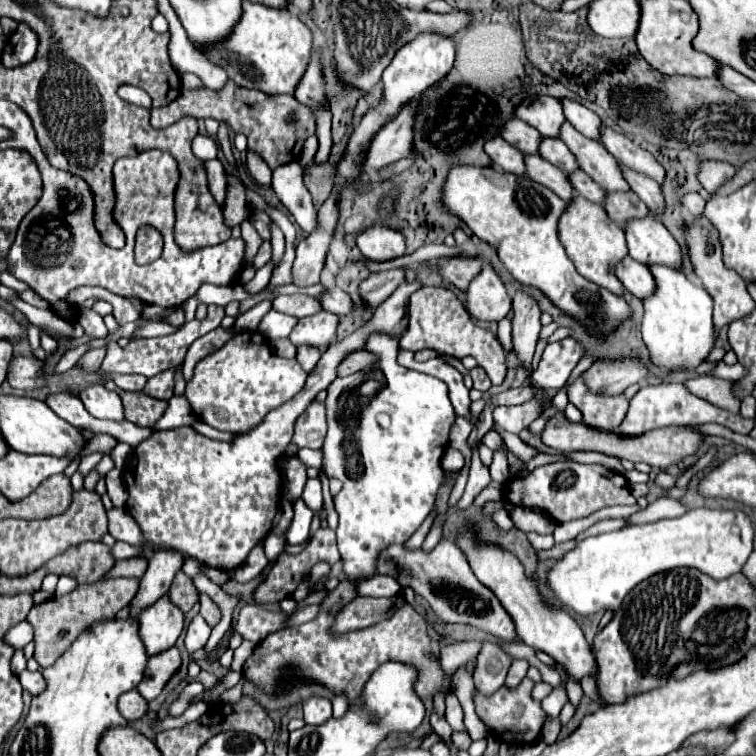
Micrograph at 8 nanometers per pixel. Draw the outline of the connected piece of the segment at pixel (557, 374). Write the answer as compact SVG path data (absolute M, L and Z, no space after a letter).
M567 337L557 343L547 343L537 369L531 373L531 381L539 387L559 389L565 385L569 373L583 357L581 345Z

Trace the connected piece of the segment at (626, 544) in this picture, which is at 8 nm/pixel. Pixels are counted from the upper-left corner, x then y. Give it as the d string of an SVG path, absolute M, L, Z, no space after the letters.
M703 507L703 509L691 509L691 511L687 511L685 515L675 517L675 519L661 519L661 521L655 521L655 523L645 523L645 525L641 525L641 527L639 527L639 525L627 525L627 527L623 527L623 529L619 529L619 531L611 531L611 533L587 537L587 539L579 541L579 543L575 545L575 549L567 551L563 559L555 561L555 565L547 571L547 585L549 585L549 589L555 593L555 597L559 599L561 605L573 609L573 611L579 613L579 615L593 615L593 613L597 613L597 611L617 611L619 605L623 603L623 597L625 597L637 583L641 583L643 579L647 579L647 577L651 577L651 575L655 575L655 573L659 573L659 571L667 571L667 569L675 569L675 567L695 567L695 569L707 573L707 575L713 577L713 579L727 579L727 577L731 577L731 575L735 575L735 573L739 573L739 571L743 569L743 565L745 565L745 561L747 561L747 557L749 557L751 551L753 551L753 527L751 527L751 521L749 521L749 517L747 517L745 513L741 513L741 511L723 511L723 509L705 509L705 507Z

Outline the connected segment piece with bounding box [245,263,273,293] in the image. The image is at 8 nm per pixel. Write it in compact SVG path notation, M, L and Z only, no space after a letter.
M267 263L267 265L261 267L261 269L257 269L255 277L245 285L245 289L251 291L251 293L259 293L259 291L263 291L263 289L269 285L271 271L273 271L273 265L271 265L271 263Z

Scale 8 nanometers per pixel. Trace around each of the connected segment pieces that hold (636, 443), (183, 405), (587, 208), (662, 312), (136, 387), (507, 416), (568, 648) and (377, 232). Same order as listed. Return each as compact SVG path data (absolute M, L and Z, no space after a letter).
M557 411L549 421L547 427L541 435L543 443L553 447L553 449L561 449L565 453L573 453L573 451L599 451L605 455L615 455L619 459L629 459L633 463L637 461L645 461L651 467L659 467L665 469L671 463L679 463L683 457L693 455L699 449L699 441L701 441L701 433L693 431L693 429L685 429L685 427L663 427L663 429L653 429L641 435L633 435L633 437L625 437L621 435L617 429L615 431L601 431L595 429L587 423L571 423L567 421L563 411Z
M171 397L165 415L153 425L153 429L171 429L171 427L179 427L179 425L193 425L193 423L195 423L195 415L191 413L187 399Z
M579 195L573 197L573 201L569 203L567 211L563 213L563 217L559 221L559 239L561 239L567 255L575 263L575 269L583 277L597 283L599 287L609 289L615 295L621 295L621 297L625 295L625 287L615 275L615 265L619 261L623 261L629 253L627 241L625 241L625 231L607 217L607 211L603 209L603 205L589 203Z
M651 265L651 273L657 281L653 297L645 299L643 315L643 341L651 353L651 361L667 371L691 371L707 361L715 347L715 323L711 319L713 301L709 293L691 283L683 271L675 271L667 265Z
M119 373L113 377L115 385L121 387L121 389L127 389L127 391L141 391L143 389L143 383L147 381L143 375L137 375L137 373Z
M535 399L523 405L497 405L493 411L495 423L509 433L519 433L521 429L529 427L539 415L541 415L541 407Z
M465 529L461 533L459 547L465 551L469 565L473 569L473 573L477 575L477 579L483 585L487 585L497 595L497 599L507 609L507 613L511 613L515 627L519 629L519 639L523 643L527 643L529 647L533 647L537 651L551 655L557 661L557 665L569 675L569 679L581 681L587 675L593 679L597 677L597 665L595 665L595 655L591 651L591 643L587 643L577 621L573 617L569 617L563 609L551 609L541 601L541 597L537 593L537 585L533 583L531 577L525 575L523 565L519 563L519 559L513 553L503 551L499 547L477 545L471 539L469 529Z
M373 225L373 227L365 229L357 237L357 247L361 249L361 253L367 259L377 261L377 263L391 261L391 259L405 255L403 235L391 227L385 227L385 225Z

